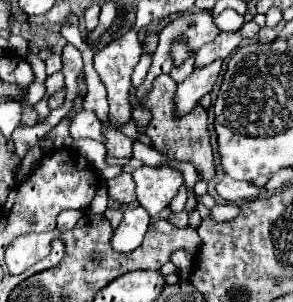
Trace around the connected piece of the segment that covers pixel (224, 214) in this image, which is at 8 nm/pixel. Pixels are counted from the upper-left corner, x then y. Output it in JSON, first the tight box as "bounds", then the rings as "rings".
{"bounds":[210,204,240,222],"rings":[[[216,204],[212,210],[210,210],[210,218],[216,220],[216,222],[224,222],[224,220],[232,220],[236,218],[240,212],[240,208],[236,204]]]}

